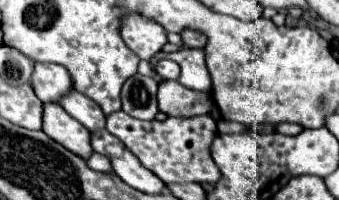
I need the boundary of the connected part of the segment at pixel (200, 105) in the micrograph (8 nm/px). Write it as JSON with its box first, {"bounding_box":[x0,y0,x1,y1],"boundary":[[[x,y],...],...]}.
{"bounding_box":[158,81,214,117],"boundary":[[[162,81],[158,85],[158,107],[170,117],[194,117],[210,113],[214,99],[210,93],[194,91],[178,81]]]}

